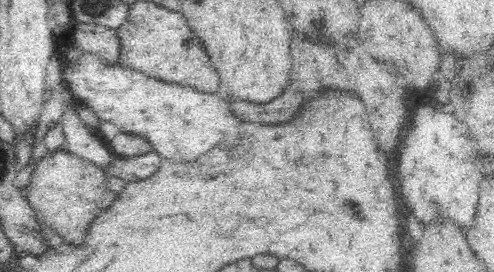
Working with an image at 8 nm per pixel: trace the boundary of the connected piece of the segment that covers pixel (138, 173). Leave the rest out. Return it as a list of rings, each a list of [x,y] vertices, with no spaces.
[[[154,151],[133,157],[119,157],[113,154],[108,175],[122,178],[126,183],[132,183],[142,181],[146,176],[152,176],[158,168],[160,168],[160,155]]]

